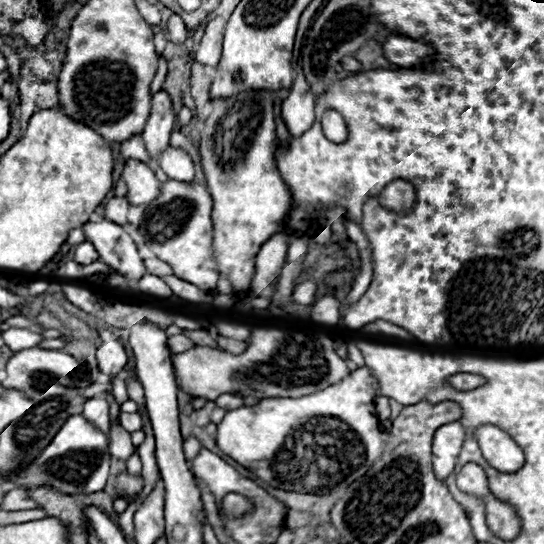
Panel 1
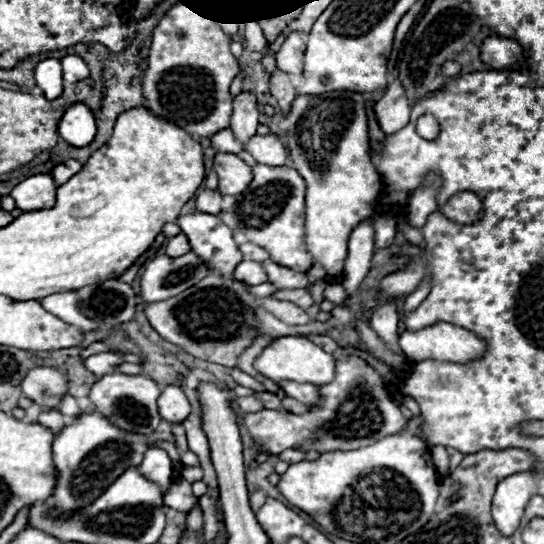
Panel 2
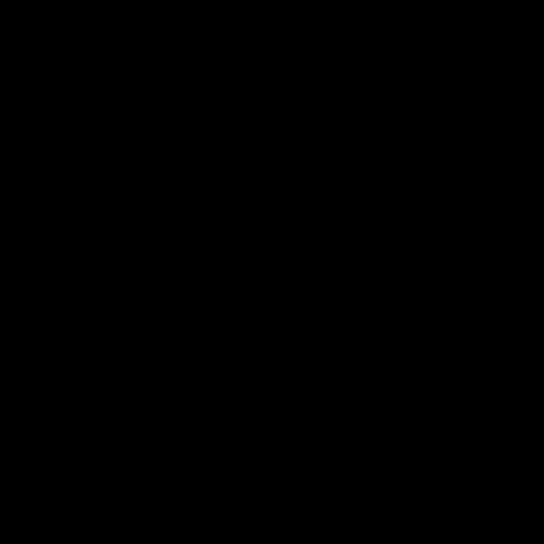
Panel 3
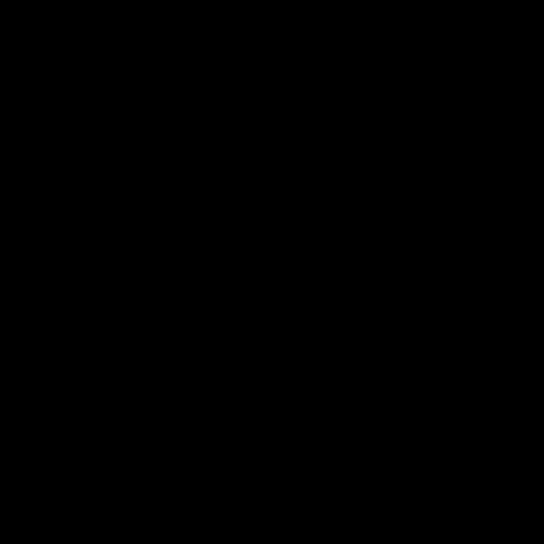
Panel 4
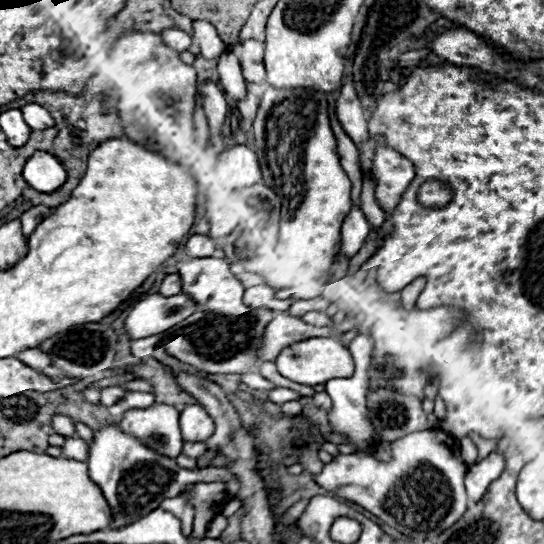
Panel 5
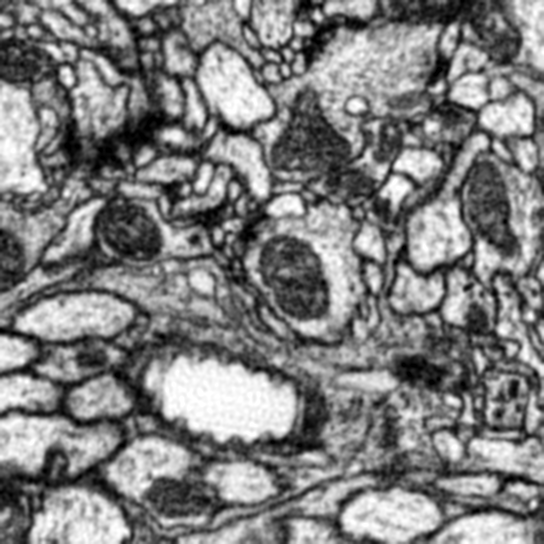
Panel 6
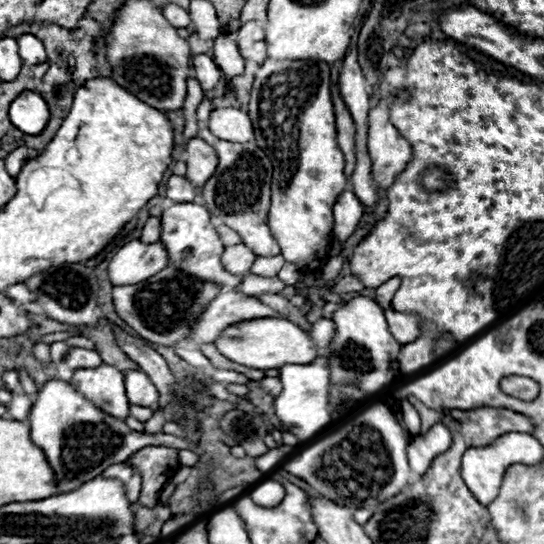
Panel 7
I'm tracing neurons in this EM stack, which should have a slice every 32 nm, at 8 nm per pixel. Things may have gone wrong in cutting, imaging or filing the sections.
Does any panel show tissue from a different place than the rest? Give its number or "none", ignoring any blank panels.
6

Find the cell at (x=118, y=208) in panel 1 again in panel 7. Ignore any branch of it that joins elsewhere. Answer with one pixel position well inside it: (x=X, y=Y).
(x=182, y=191)

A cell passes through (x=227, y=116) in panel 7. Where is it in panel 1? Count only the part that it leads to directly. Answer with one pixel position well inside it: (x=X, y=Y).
(x=176, y=163)

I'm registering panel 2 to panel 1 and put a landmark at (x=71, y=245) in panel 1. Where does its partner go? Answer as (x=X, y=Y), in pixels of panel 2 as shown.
(x=163, y=238)

